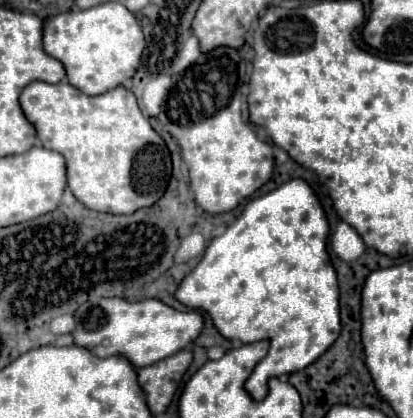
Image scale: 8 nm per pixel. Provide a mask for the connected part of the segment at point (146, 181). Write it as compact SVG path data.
M33 82L21 92L19 104L23 114L35 126L41 144L47 150L63 154L67 164L67 186L71 188L73 196L89 210L109 214L133 214L141 208L155 204L163 196L171 178L171 156L163 138L141 114L131 90L117 86L105 94L87 96L67 82Z

